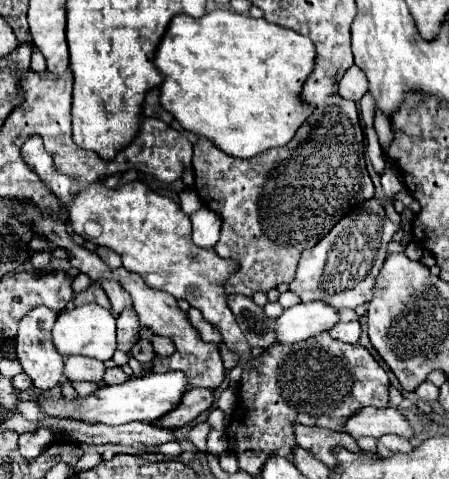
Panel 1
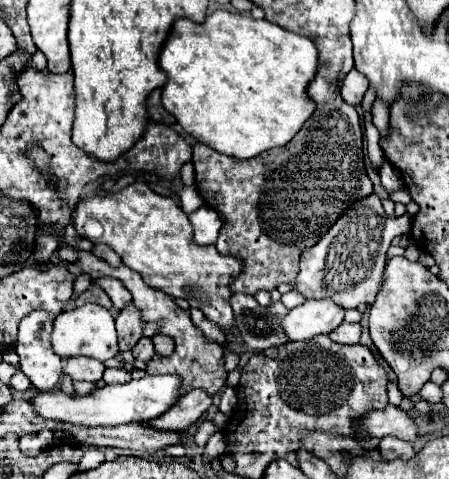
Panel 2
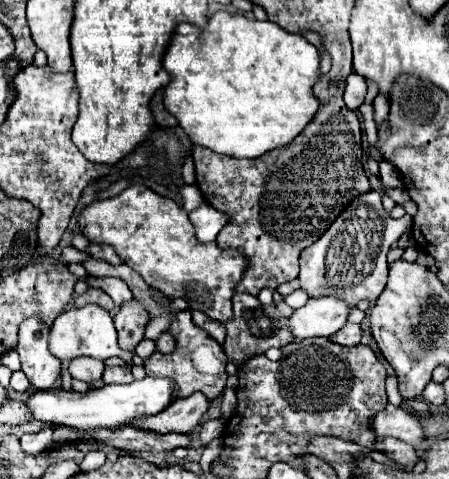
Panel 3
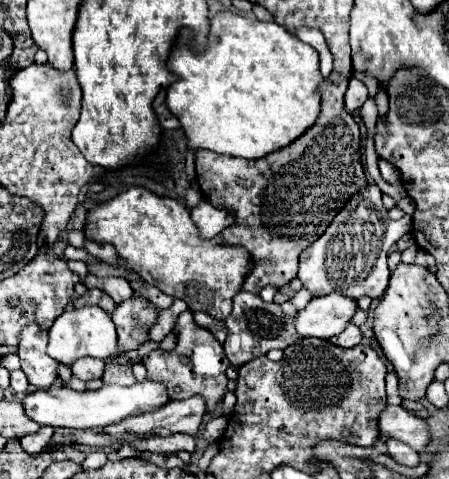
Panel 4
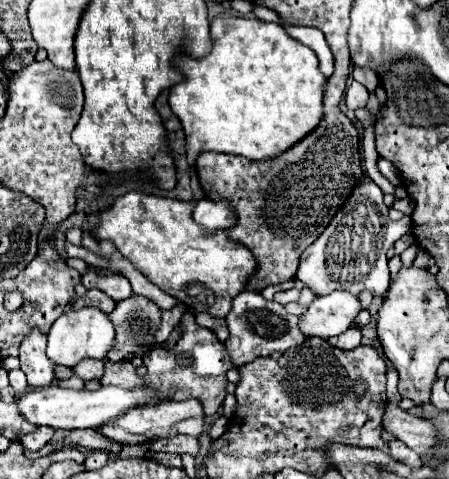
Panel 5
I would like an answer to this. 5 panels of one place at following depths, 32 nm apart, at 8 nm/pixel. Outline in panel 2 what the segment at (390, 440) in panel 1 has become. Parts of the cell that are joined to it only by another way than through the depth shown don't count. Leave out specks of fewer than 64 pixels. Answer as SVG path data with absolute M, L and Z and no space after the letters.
M384 436L384 438L380 438L378 452L380 452L382 458L386 458L386 460L392 460L392 458L396 458L396 456L404 456L404 458L412 458L412 456L414 456L412 444L406 442L406 440L400 440L400 438L396 438L396 436Z

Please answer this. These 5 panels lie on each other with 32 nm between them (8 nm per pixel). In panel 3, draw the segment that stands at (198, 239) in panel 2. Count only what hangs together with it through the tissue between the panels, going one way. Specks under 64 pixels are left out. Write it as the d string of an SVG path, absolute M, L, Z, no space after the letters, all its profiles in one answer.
M202 204L200 208L196 208L194 212L190 212L190 222L196 228L196 238L202 244L214 242L218 232L222 230L222 226L226 224L226 218L222 212L214 210L210 204Z

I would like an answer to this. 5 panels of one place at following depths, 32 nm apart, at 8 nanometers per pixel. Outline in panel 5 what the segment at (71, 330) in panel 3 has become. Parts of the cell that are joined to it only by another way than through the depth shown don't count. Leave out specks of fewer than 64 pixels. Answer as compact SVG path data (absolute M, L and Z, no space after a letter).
M80 308L64 312L48 332L48 358L62 366L76 366L82 358L100 358L104 360L114 346L114 324L110 322L108 314L100 312L98 308Z

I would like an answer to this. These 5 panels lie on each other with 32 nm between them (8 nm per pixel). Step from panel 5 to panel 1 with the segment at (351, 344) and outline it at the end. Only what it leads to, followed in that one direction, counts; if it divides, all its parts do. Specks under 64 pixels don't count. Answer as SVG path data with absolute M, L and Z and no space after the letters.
M352 320L352 322L338 322L332 330L328 330L328 334L332 334L332 338L340 340L340 342L348 342L348 344L356 344L358 336L360 336L360 322Z

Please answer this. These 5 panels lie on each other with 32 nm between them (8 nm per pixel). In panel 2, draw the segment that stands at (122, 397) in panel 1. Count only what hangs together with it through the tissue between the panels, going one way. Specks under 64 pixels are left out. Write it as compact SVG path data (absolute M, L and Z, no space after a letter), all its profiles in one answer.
M162 374L162 376L144 376L140 380L130 380L126 384L96 388L88 396L66 396L64 392L40 392L32 404L36 412L44 418L82 424L82 426L118 426L128 422L148 422L164 414L180 400L180 376Z

